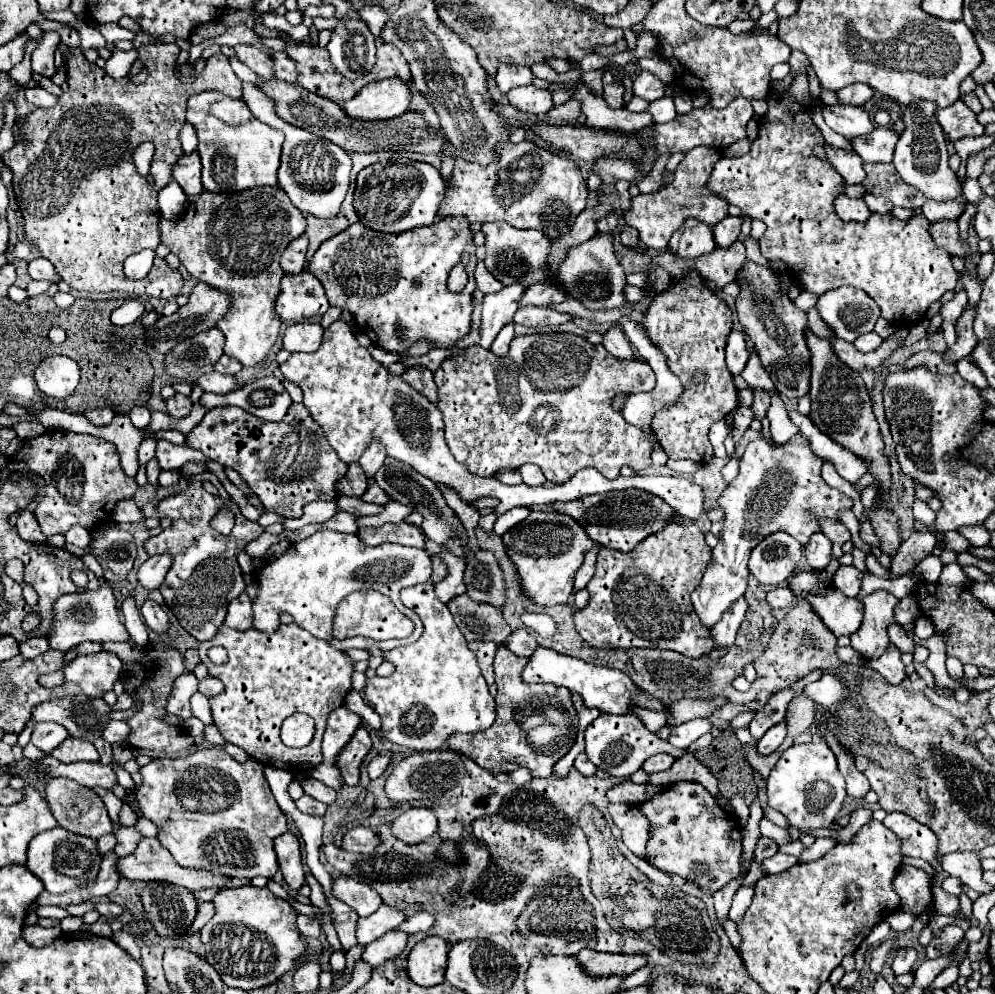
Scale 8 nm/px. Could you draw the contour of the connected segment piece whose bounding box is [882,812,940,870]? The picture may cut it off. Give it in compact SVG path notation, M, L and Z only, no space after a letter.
M890 812L882 824L890 828L900 840L902 840L902 854L904 856L916 856L926 862L930 862L936 870L940 870L940 862L936 858L938 838L936 834L926 826L914 820L908 814L902 812Z

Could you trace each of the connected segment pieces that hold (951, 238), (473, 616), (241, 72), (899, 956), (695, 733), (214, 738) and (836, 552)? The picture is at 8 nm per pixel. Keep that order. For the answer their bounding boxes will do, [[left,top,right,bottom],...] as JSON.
[[928,220,968,258],[448,596,512,644],[230,56,260,82],[892,948,918,976],[668,718,712,748],[204,726,224,746],[822,520,850,560]]

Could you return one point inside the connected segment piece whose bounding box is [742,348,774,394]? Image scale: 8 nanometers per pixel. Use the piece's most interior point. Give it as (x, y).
(754, 373)

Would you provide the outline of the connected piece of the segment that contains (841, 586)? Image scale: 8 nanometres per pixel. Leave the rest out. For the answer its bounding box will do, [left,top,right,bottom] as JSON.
[832,566,862,596]

